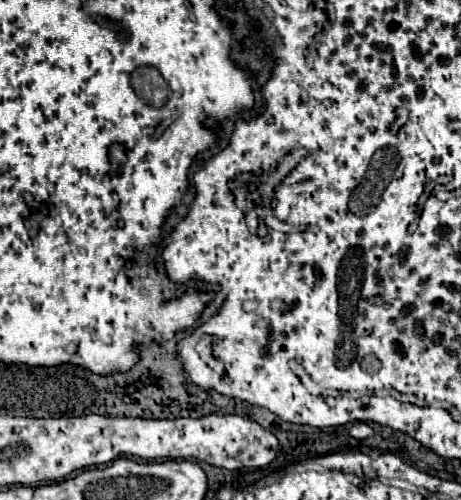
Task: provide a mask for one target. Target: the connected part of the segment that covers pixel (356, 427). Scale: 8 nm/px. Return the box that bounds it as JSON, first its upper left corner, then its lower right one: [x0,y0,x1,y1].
[349,423,373,439]

